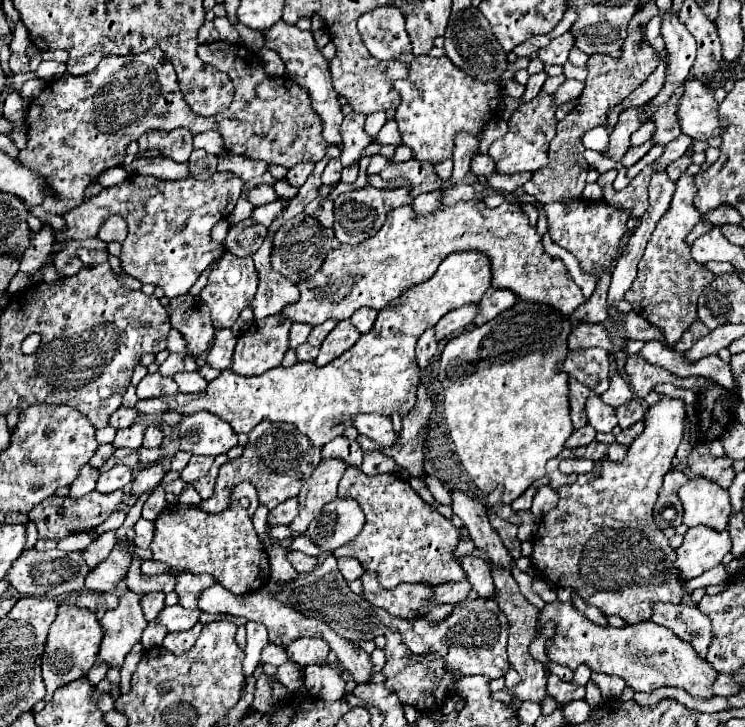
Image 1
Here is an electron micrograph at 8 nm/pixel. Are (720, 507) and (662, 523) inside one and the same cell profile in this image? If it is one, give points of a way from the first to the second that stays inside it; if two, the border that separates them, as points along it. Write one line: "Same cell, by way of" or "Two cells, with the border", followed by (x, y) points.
Two cells, with the border (683, 524), (684, 509), (678, 492), (679, 489), (683, 488), (683, 485), (687, 483), (688, 478), (690, 476)

